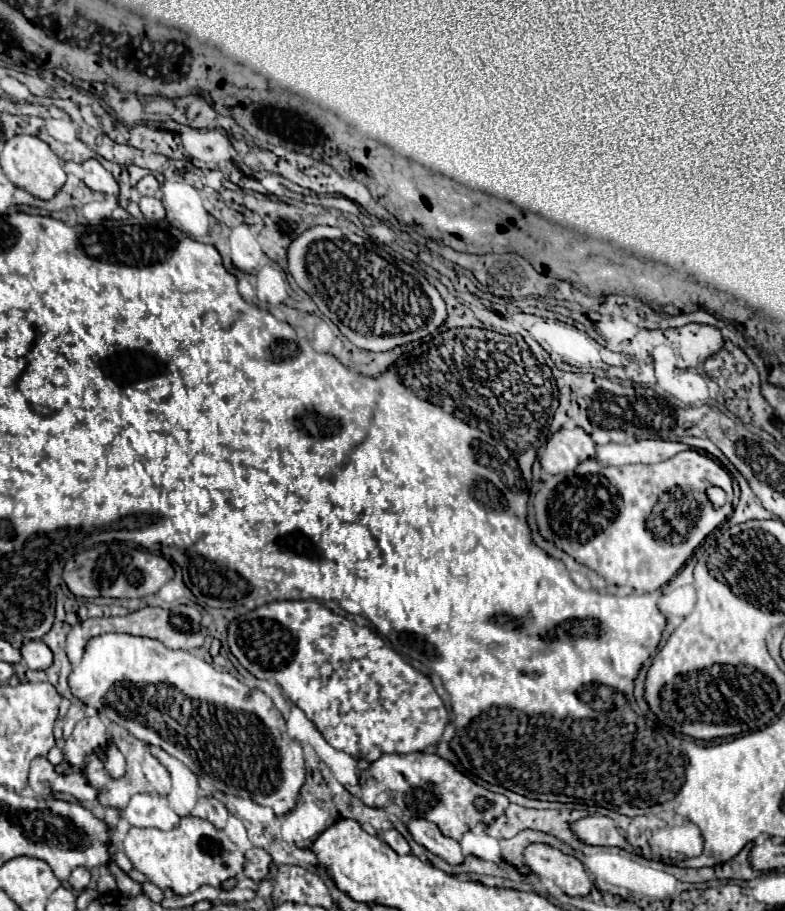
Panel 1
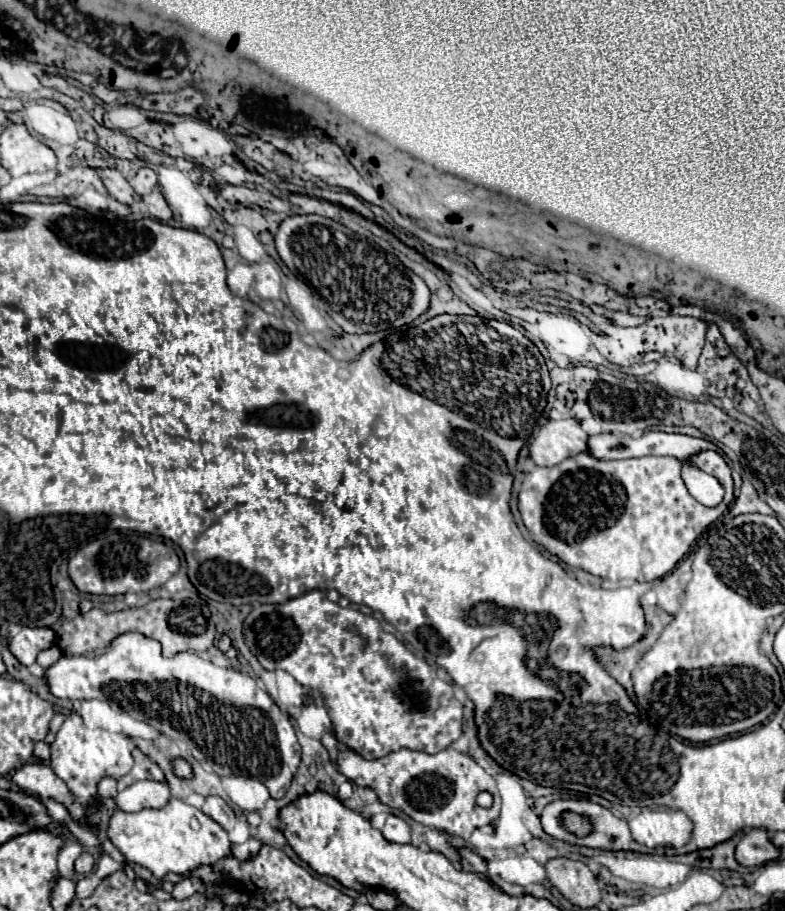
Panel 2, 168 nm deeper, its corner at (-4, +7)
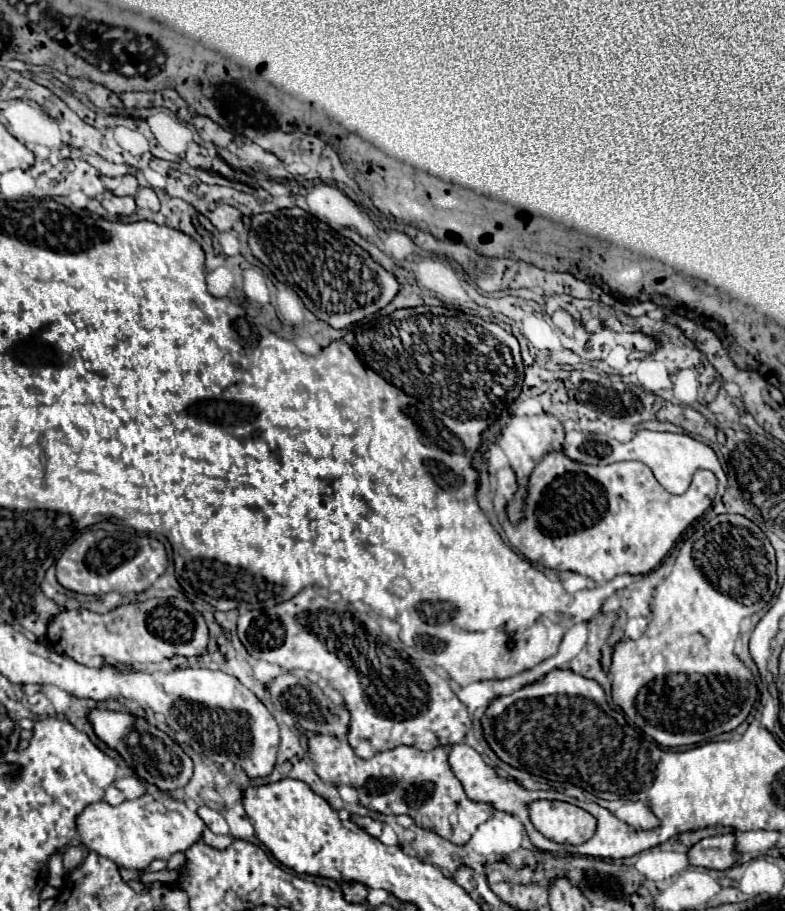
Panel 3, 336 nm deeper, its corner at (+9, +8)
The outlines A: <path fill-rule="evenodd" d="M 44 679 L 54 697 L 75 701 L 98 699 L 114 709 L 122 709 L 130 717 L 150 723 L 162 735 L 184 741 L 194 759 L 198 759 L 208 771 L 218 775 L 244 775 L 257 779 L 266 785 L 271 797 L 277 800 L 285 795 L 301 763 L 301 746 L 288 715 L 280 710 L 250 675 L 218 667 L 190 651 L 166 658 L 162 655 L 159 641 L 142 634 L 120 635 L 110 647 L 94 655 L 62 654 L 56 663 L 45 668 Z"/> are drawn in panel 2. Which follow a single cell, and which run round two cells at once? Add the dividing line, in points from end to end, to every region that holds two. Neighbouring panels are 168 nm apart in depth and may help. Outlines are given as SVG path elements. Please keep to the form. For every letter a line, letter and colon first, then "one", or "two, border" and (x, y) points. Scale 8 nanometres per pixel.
A: one

